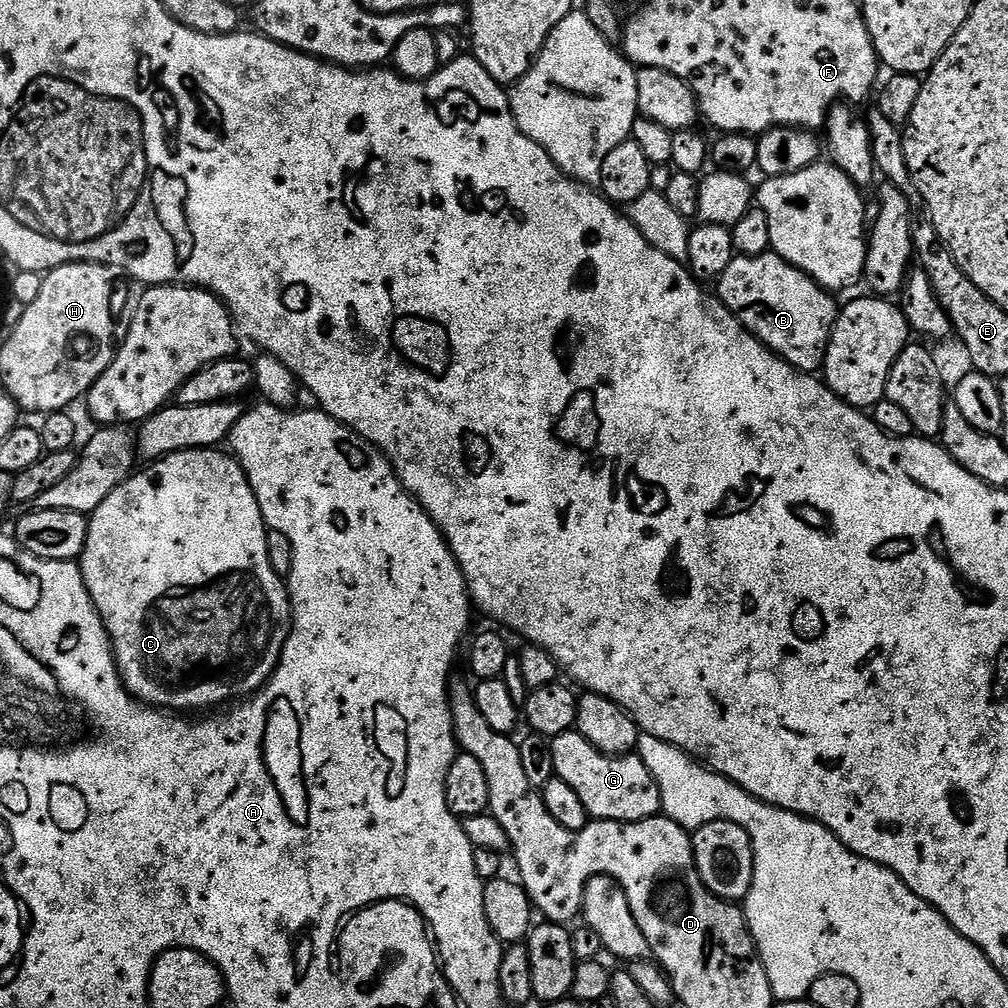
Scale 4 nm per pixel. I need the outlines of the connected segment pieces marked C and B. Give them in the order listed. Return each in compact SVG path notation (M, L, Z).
M201 448L195 452L172 452L169 456L165 456L155 462L149 463L149 468L137 471L128 477L127 480L121 482L118 487L106 498L106 502L102 502L102 506L98 506L98 510L94 510L87 517L88 521L88 537L84 543L84 551L78 557L78 563L82 570L82 578L86 584L86 590L90 594L90 598L94 602L94 606L100 612L102 622L108 631L108 638L112 641L112 653L116 655L116 669L120 671L120 682L124 689L128 691L128 695L135 696L141 705L159 708L161 710L171 710L176 714L192 714L195 708L212 708L208 710L216 710L219 704L224 704L227 700L239 701L241 698L251 697L260 691L268 679L272 677L276 670L276 663L280 661L280 655L284 649L284 643L288 637L288 629L292 622L292 602L288 599L288 589L285 581L278 574L274 574L274 566L270 566L270 558L268 557L268 534L269 529L264 522L264 515L258 506L258 498L254 494L254 490L250 486L250 482L246 478L246 474L242 470L242 466L227 451L213 450L210 448Z
M771 250L763 252L761 256L733 256L730 266L726 266L726 270L720 275L718 287L718 299L738 318L740 325L757 336L775 356L783 358L798 372L816 374L823 369L824 355L828 352L828 343L838 315L837 297L828 289Z

